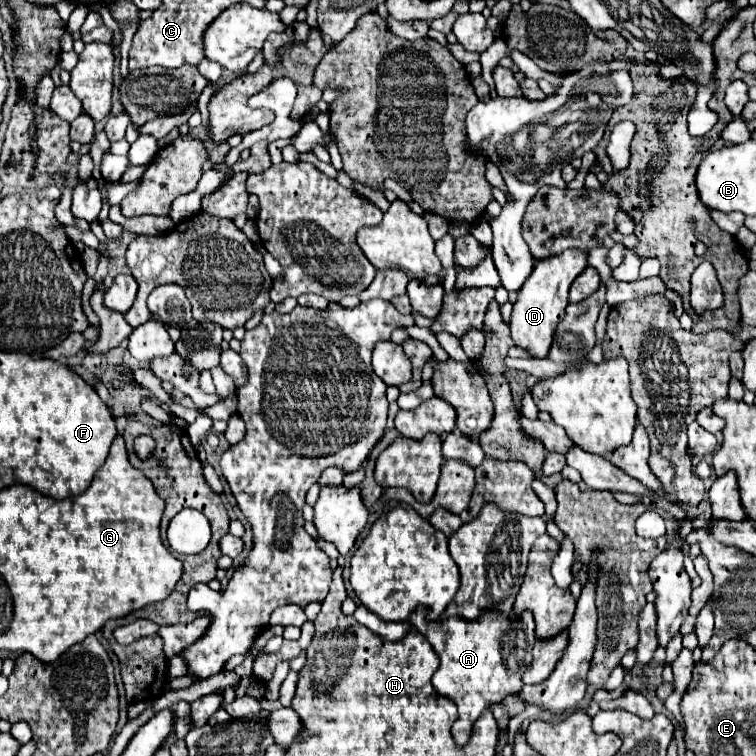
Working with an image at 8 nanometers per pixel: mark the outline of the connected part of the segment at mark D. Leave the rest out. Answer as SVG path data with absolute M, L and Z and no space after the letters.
M567 249L557 257L549 257L545 261L537 261L535 269L521 287L517 303L513 305L511 313L511 337L517 347L525 349L533 359L545 359L553 341L553 333L557 323L565 315L567 307L567 293L575 277L589 265L585 249Z

